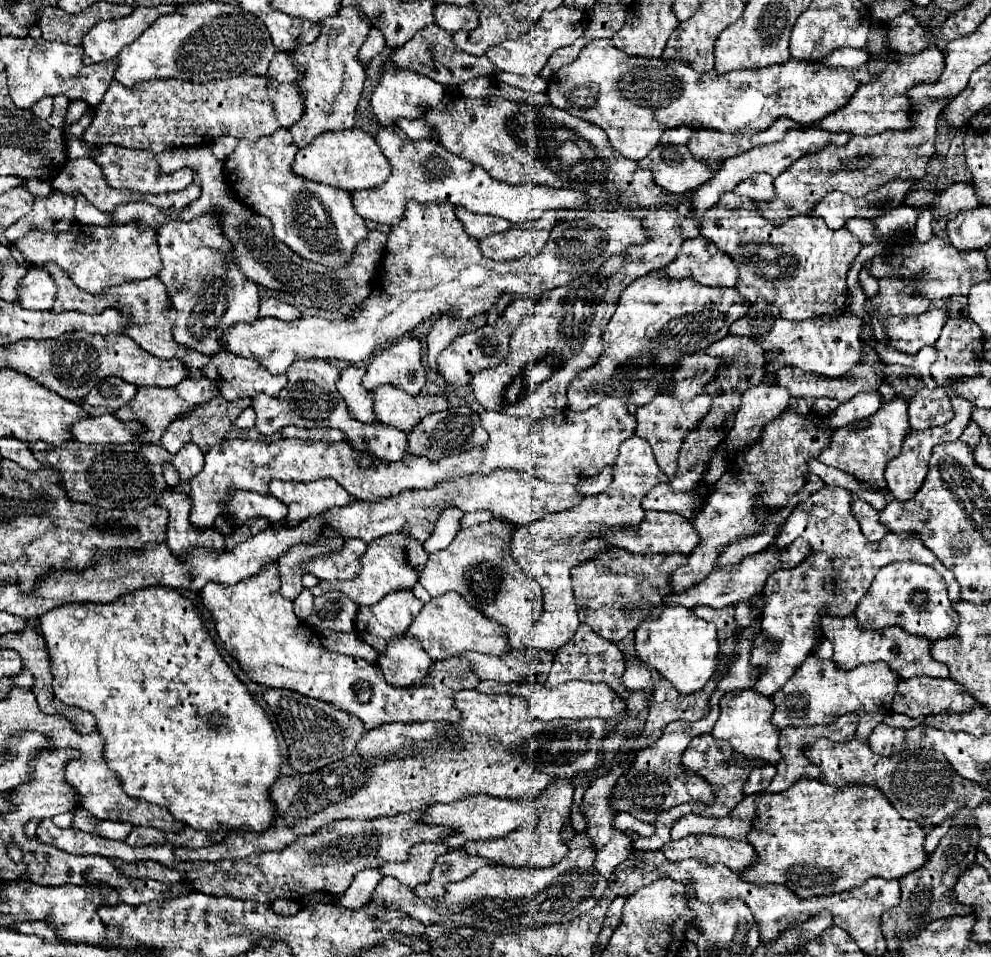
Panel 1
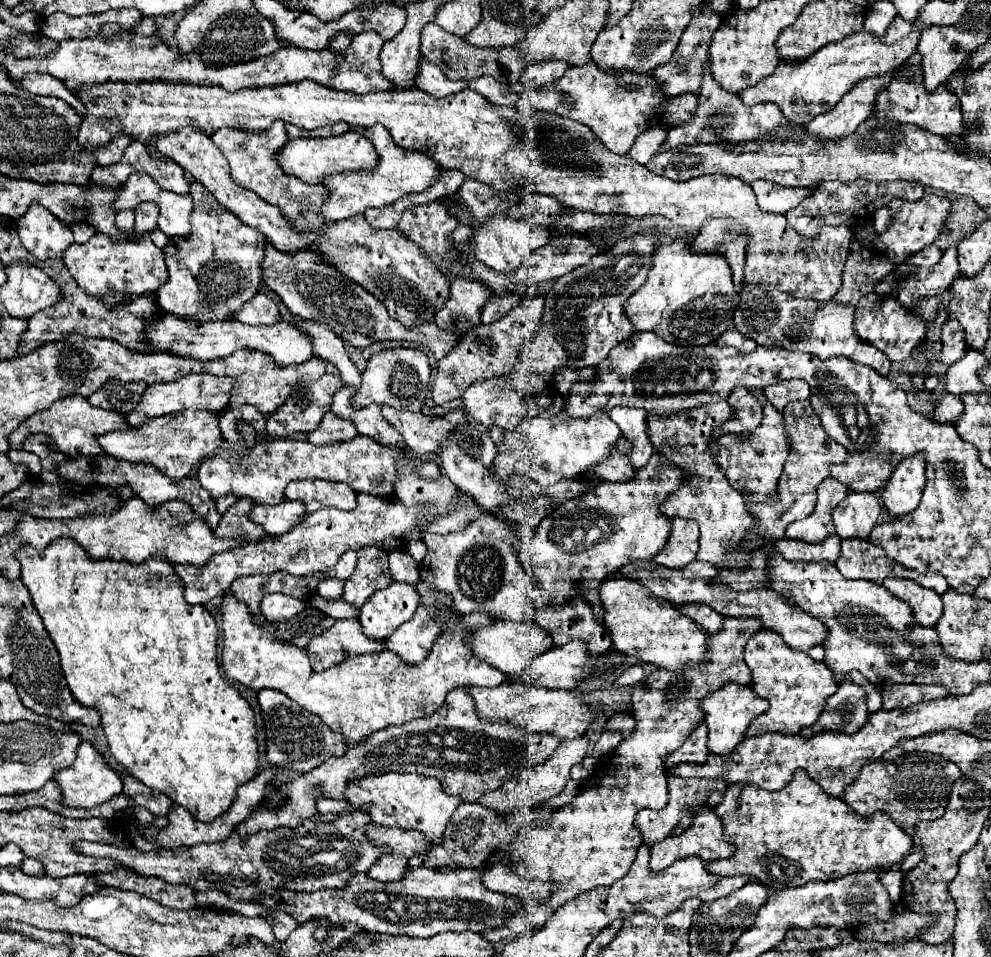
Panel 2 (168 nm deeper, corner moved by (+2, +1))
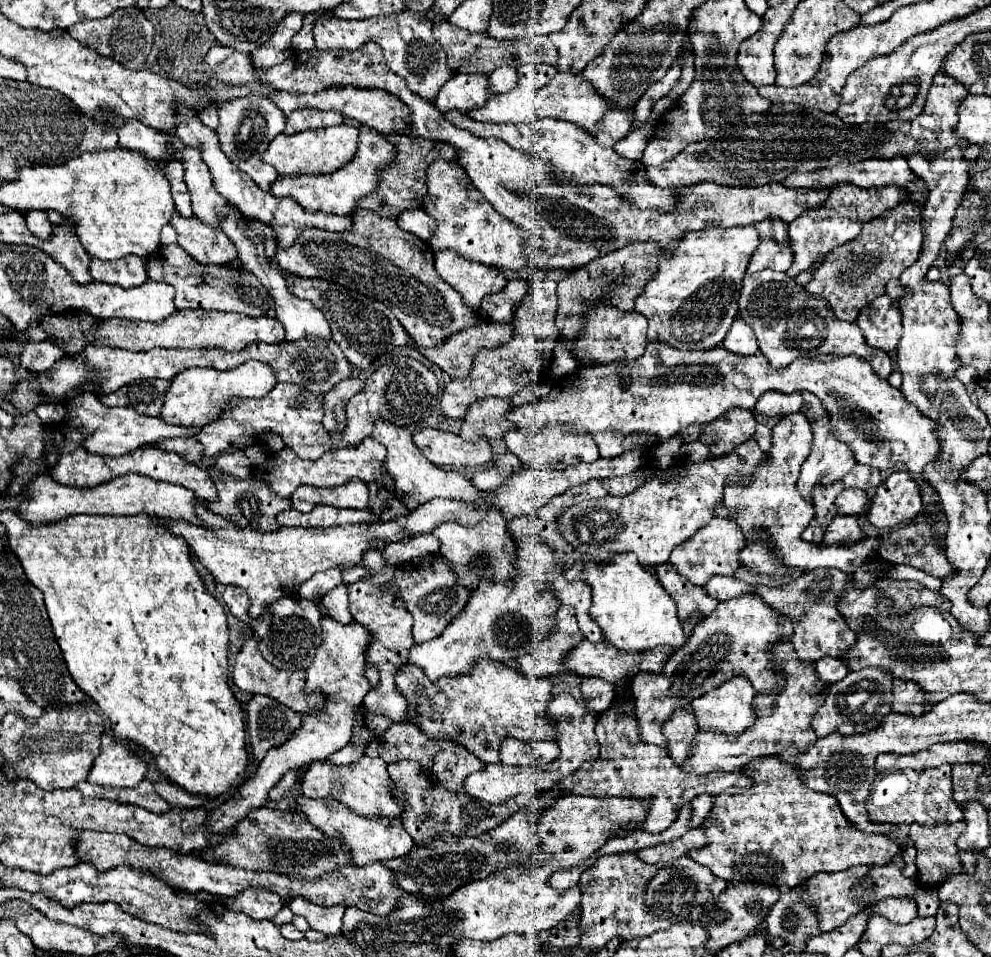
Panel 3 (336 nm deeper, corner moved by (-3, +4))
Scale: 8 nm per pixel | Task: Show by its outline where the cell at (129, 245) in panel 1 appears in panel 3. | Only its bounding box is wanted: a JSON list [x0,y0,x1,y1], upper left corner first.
[89,257,149,287]

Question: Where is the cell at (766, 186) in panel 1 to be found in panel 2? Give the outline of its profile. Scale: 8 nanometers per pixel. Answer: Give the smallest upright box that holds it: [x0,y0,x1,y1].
[750,180,818,214]

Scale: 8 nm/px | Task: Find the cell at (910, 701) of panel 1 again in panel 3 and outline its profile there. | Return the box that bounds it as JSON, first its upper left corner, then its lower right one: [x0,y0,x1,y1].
[891,679,927,715]

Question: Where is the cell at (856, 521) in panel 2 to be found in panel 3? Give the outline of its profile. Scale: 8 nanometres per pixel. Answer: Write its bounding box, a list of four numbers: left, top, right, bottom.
[835,489,869,515]

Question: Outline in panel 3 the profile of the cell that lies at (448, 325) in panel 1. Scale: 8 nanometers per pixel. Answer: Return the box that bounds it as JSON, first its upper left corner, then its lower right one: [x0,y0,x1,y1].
[435,249,507,311]

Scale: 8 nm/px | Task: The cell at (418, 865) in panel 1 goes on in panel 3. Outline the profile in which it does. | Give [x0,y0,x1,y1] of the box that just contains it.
[297,795,415,865]

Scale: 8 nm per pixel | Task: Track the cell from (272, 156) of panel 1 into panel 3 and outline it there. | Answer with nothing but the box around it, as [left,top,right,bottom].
[219,93,285,191]

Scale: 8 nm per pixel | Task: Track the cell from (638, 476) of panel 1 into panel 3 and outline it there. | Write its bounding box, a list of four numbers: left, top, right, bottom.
[559,439,765,565]

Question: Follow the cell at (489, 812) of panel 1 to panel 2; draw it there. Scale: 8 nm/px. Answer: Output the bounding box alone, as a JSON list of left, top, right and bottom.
[344,772,462,842]

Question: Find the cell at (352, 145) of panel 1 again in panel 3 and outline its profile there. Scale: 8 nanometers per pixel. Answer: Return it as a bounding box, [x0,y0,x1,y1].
[263,125,359,175]

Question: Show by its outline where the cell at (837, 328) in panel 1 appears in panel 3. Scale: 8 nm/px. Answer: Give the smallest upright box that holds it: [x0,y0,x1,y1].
[739,269,893,379]

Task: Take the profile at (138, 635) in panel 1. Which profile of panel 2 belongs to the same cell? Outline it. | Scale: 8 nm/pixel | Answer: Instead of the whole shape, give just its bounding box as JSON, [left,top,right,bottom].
[16,538,258,820]

